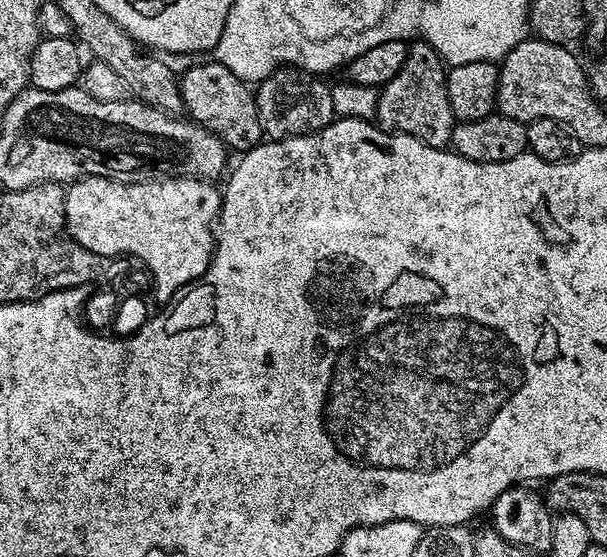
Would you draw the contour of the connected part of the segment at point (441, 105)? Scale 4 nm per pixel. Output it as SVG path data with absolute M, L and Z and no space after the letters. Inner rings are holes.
M429 42L421 43L411 43L407 47L404 66L400 66L400 74L396 74L396 78L383 84L377 93L376 123L386 132L411 136L433 148L446 148L456 123L452 106L448 102L447 69L437 50Z

